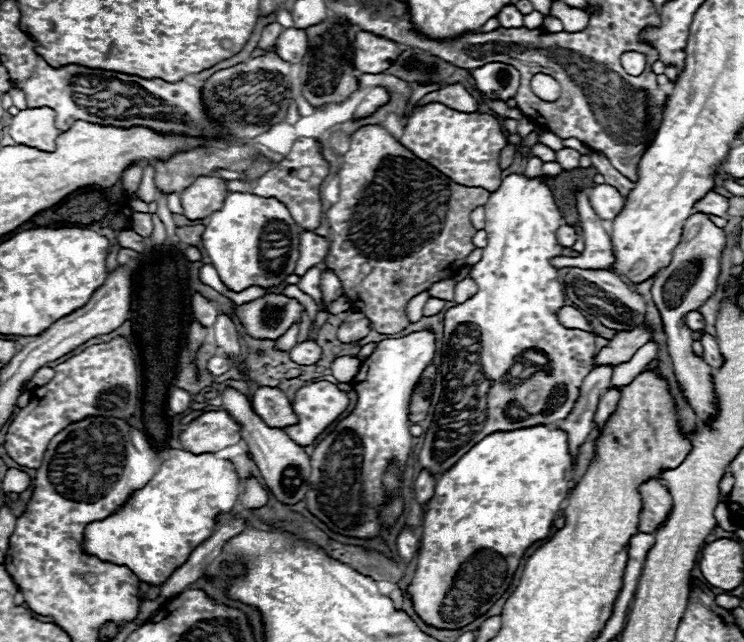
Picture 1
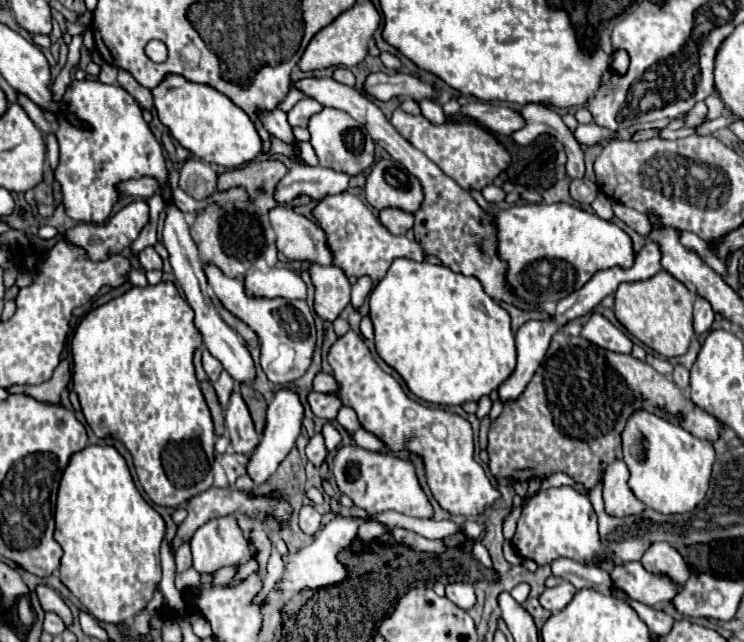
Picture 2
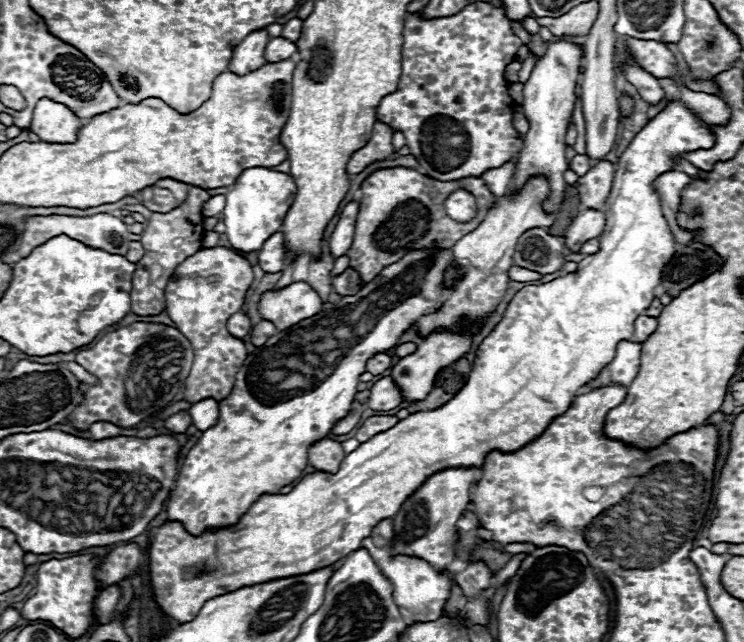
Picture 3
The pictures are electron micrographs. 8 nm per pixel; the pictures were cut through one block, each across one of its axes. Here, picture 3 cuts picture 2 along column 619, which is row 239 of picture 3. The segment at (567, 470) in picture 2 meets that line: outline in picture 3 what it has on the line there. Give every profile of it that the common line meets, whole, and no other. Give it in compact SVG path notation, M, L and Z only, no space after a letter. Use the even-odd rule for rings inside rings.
M404 166L374 170L360 186L362 200L358 206L354 240L350 250L346 252L346 256L350 258L350 268L354 268L364 282L370 282L382 272L384 266L398 262L410 250L450 248L466 232L478 228L486 212L500 200L486 188L482 178L462 180L462 188L470 190L476 196L478 216L470 224L458 224L446 216L442 206L446 196L456 188L460 188L460 182L440 182Z

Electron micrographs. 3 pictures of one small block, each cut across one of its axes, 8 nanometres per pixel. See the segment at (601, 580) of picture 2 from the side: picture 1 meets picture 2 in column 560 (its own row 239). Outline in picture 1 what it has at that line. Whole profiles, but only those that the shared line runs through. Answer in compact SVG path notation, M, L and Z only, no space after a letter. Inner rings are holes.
M562 224L562 228L558 228L558 242L560 242L562 246L570 248L576 240L578 240L578 234L574 232L574 228L572 228L572 226Z

